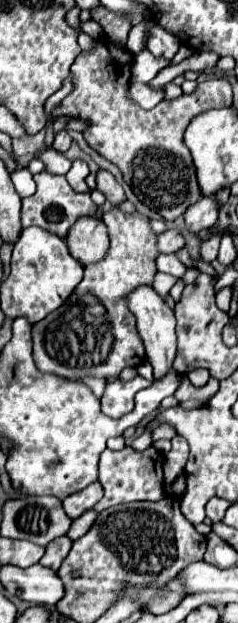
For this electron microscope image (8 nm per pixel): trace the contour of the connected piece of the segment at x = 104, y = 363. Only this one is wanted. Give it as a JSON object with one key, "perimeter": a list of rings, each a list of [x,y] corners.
{"perimeter":[[[111,210],[103,214],[103,222],[109,230],[111,248],[105,260],[85,266],[85,278],[75,288],[75,292],[67,298],[67,304],[59,308],[59,312],[51,312],[41,322],[33,324],[33,360],[41,372],[51,372],[63,378],[79,380],[79,378],[117,378],[119,372],[127,366],[137,368],[145,362],[143,340],[135,328],[135,316],[131,316],[125,296],[141,284],[151,284],[157,272],[155,256],[157,256],[157,236],[149,226],[149,218],[143,214],[125,214],[121,210]]]}

